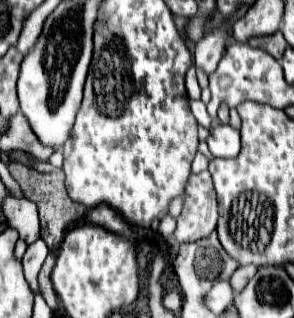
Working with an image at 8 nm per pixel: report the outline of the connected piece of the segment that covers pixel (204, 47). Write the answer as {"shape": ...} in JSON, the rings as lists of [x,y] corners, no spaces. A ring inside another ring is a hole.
{"shape":[[[216,27],[202,41],[196,43],[194,49],[196,69],[202,69],[206,75],[214,73],[224,49],[226,49],[226,27]]]}

